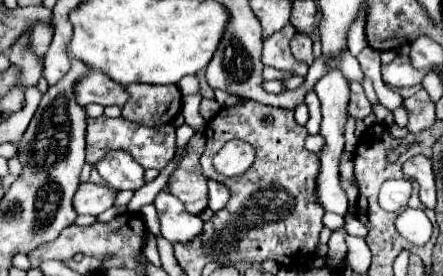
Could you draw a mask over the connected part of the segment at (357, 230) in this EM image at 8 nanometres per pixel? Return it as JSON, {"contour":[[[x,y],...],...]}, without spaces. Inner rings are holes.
{"contour":[[[351,212],[345,214],[345,228],[347,228],[347,232],[353,234],[353,236],[365,238],[368,234],[367,228],[363,228],[363,224],[361,224]]]}

